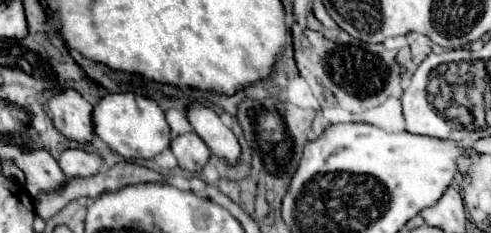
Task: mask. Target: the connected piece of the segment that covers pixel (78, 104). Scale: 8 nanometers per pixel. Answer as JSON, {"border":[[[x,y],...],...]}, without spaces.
{"border":[[[67,89],[55,95],[47,103],[49,111],[53,113],[55,127],[73,141],[89,143],[95,137],[93,131],[93,105],[85,101],[77,91]]]}

